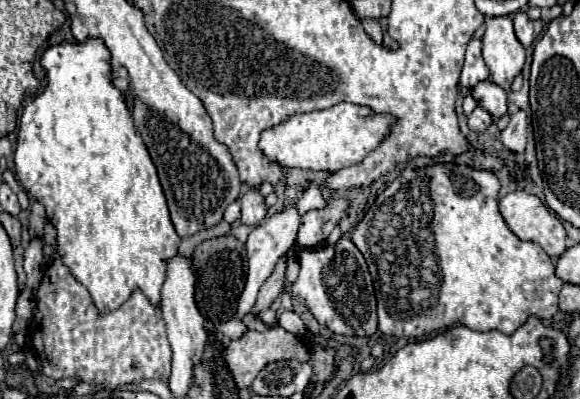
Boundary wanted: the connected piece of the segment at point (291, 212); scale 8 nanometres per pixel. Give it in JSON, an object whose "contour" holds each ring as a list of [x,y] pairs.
{"contour":[[[289,204],[285,210],[273,214],[271,218],[263,220],[259,226],[255,226],[247,238],[247,256],[249,256],[249,274],[247,274],[247,284],[245,290],[241,294],[239,300],[239,308],[237,308],[237,316],[243,318],[243,314],[251,312],[255,300],[257,300],[257,292],[263,286],[263,282],[271,276],[271,272],[275,270],[275,264],[287,256],[287,252],[295,246],[295,238],[297,238],[297,228],[299,228],[299,212],[295,204]]]}

